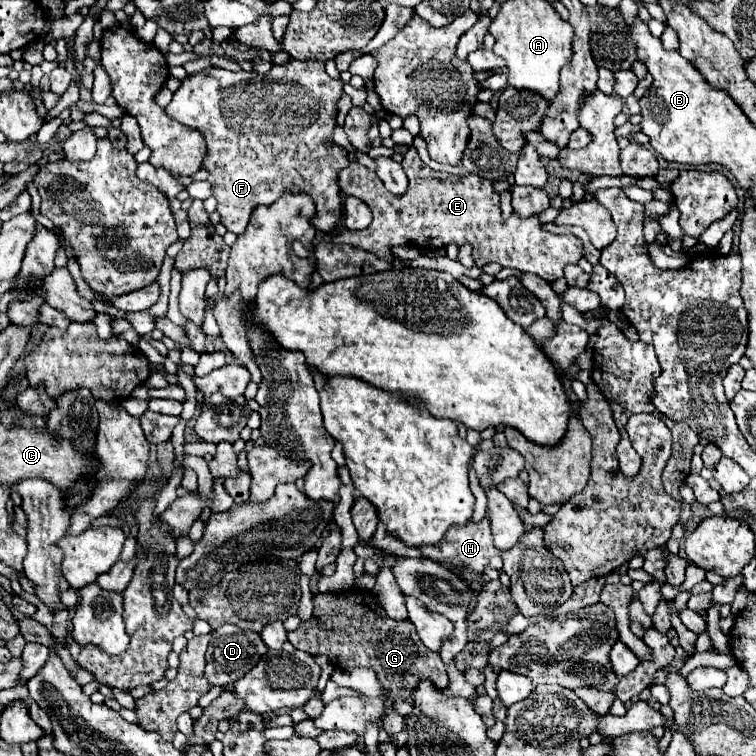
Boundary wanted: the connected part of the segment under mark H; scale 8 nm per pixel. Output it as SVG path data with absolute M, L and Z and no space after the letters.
M484 517L482 523L468 523L466 527L452 527L446 533L446 539L438 547L422 547L422 555L452 569L470 569L478 575L484 575L484 569L490 565L490 559L500 551L492 543L490 523Z

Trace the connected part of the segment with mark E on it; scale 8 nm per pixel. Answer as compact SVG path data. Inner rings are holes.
M412 145L402 157L402 169L408 175L410 185L408 191L398 197L386 191L384 183L374 175L374 171L366 169L358 161L350 161L350 165L340 173L338 185L342 193L362 199L370 207L374 219L370 227L362 231L336 231L330 237L334 243L362 247L364 251L370 251L384 261L394 261L392 247L398 245L416 245L422 251L438 251L450 243L464 245L468 241L472 245L472 255L478 267L496 261L502 267L534 273L548 283L562 277L562 269L568 263L578 263L582 259L582 241L572 233L556 235L546 231L538 215L520 219L520 215L512 211L510 219L504 221L500 213L500 197L492 181L480 175L454 177L450 173L434 171L418 157L418 151Z

